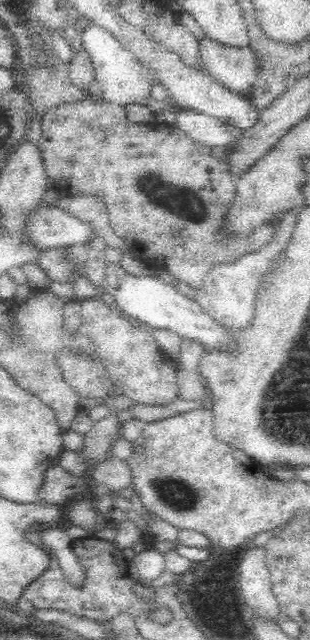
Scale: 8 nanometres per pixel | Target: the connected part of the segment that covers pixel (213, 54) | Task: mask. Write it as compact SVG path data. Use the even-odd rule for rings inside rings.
M211 39L197 41L197 55L199 65L205 73L209 73L217 83L231 89L233 93L247 95L251 83L257 73L257 65L253 53L247 51L233 51L225 49Z

